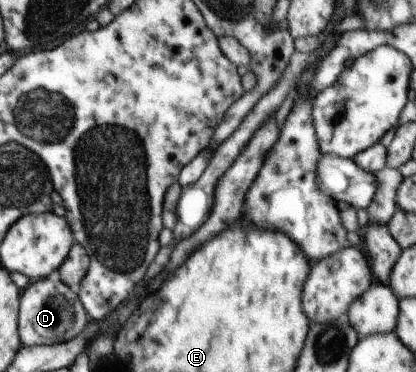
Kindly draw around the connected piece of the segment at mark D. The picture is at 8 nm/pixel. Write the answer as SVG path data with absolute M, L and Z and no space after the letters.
M61 280L31 281L19 298L18 332L24 346L51 345L73 339L90 322L90 316L79 302L78 295Z

